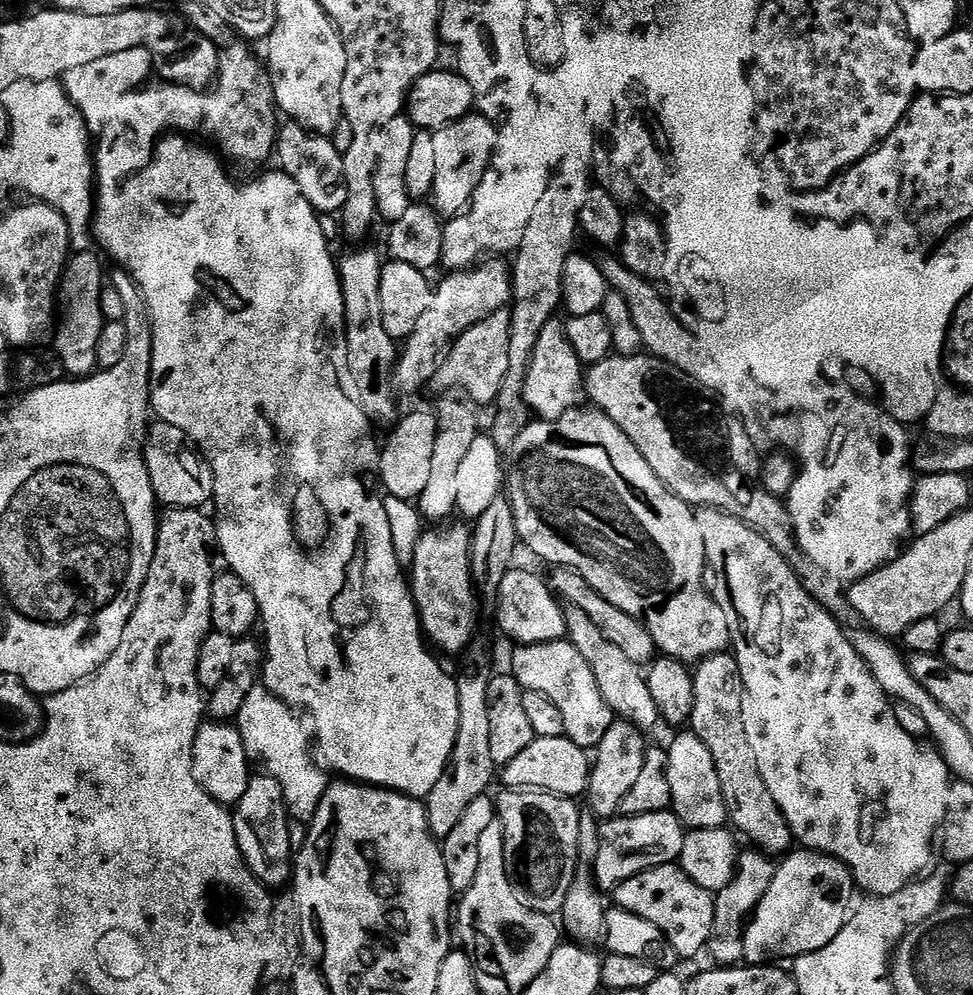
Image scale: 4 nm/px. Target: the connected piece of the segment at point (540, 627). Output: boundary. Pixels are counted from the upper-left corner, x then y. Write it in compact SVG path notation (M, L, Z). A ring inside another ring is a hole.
M513 567L502 578L502 586L498 590L494 601L496 620L500 628L516 640L517 645L545 644L555 640L563 640L568 635L568 623L564 617L564 608L555 592L552 591L549 581L524 568Z

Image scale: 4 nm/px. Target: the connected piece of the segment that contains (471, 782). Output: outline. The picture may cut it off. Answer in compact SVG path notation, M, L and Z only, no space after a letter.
M484 652L467 653L460 676L455 677L458 686L458 735L446 770L436 786L424 798L428 828L437 839L443 840L458 824L467 806L475 798L485 795L490 782L495 781L498 766L493 762L490 749L490 714L488 687L494 675L492 664Z

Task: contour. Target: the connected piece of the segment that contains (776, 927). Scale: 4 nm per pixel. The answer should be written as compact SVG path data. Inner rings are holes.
M792 850L776 864L774 882L766 890L762 902L757 906L747 921L742 932L742 956L749 965L764 966L769 963L771 956L789 956L795 958L802 954L810 954L814 950L822 950L842 930L844 921L853 911L852 899L858 896L852 872L841 860L827 856L821 852L807 850Z

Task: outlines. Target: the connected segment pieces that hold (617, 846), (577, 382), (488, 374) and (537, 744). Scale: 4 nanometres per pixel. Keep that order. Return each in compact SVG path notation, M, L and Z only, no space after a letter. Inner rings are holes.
M655 812L654 814L638 814L637 816L617 815L615 818L608 818L600 824L600 841L596 857L590 861L590 872L594 877L594 883L601 890L615 890L622 882L634 878L637 872L645 872L651 868L657 868L663 864L674 864L680 859L682 842L686 835L686 829L676 816L676 813Z
M553 318L542 326L542 334L534 346L524 379L524 400L539 419L556 420L562 414L575 412L586 400L586 368L581 364L574 346L570 346L564 333L565 321Z
M500 308L494 314L484 316L482 322L470 326L447 349L442 363L437 367L435 379L444 388L465 388L473 401L495 401L502 390L502 382L510 366L510 326L512 314L508 308Z
M555 736L554 738L536 737L514 758L514 762L503 765L499 773L499 783L504 783L503 787L508 790L531 790L533 792L553 792L555 796L567 796L569 798L580 798L588 790L588 774L590 771L590 756L583 748L579 748L574 741L569 740L567 736Z

